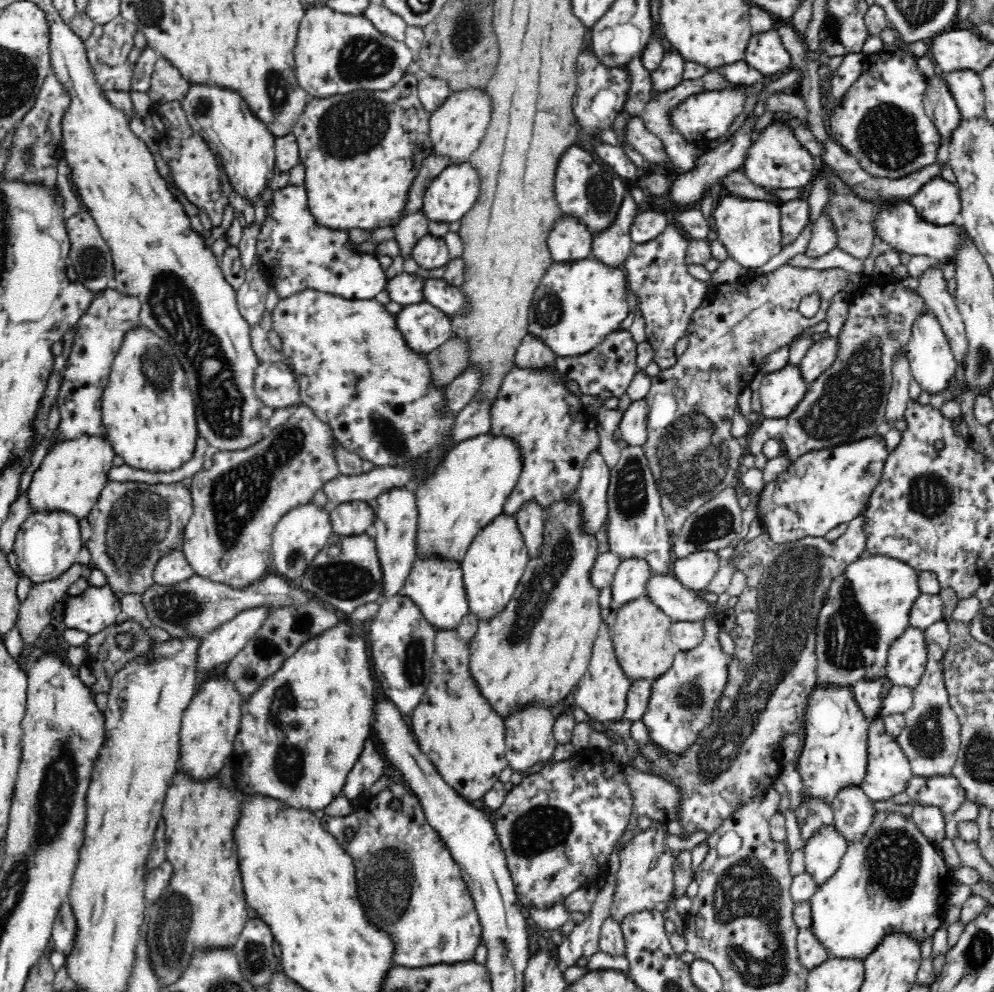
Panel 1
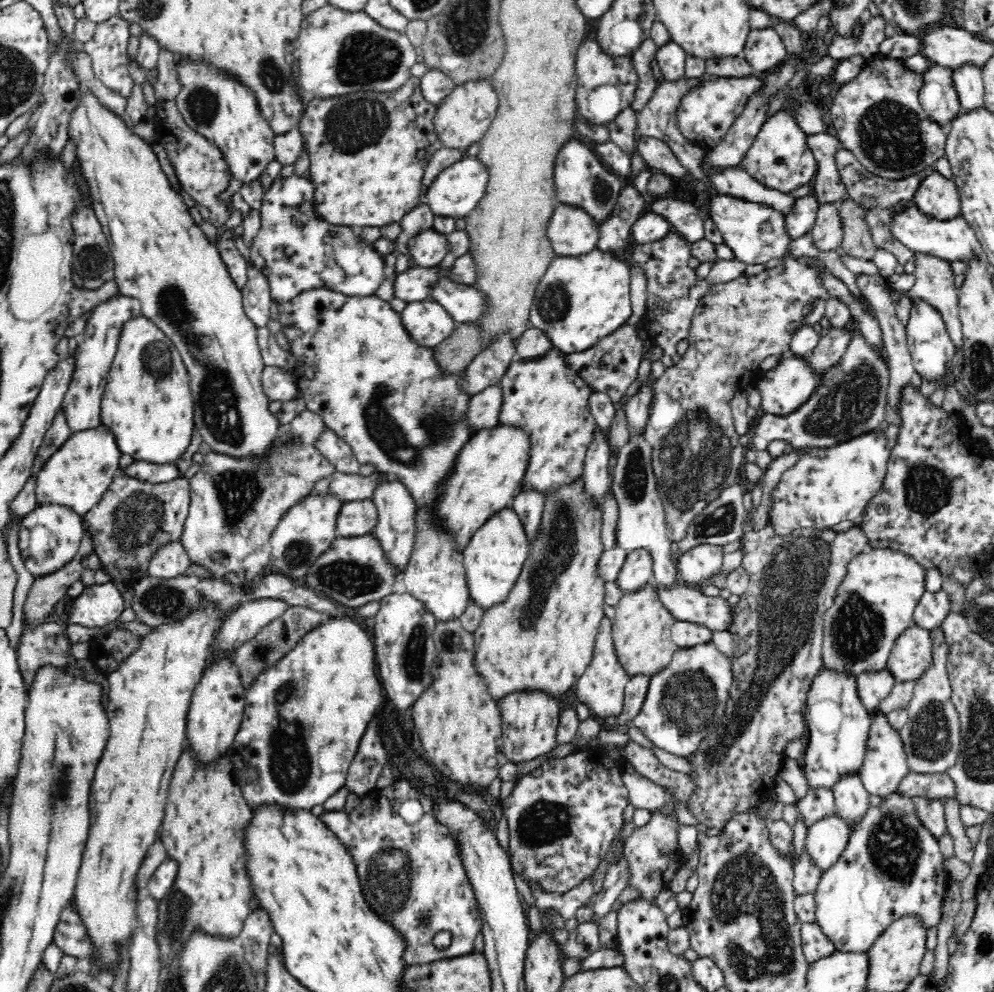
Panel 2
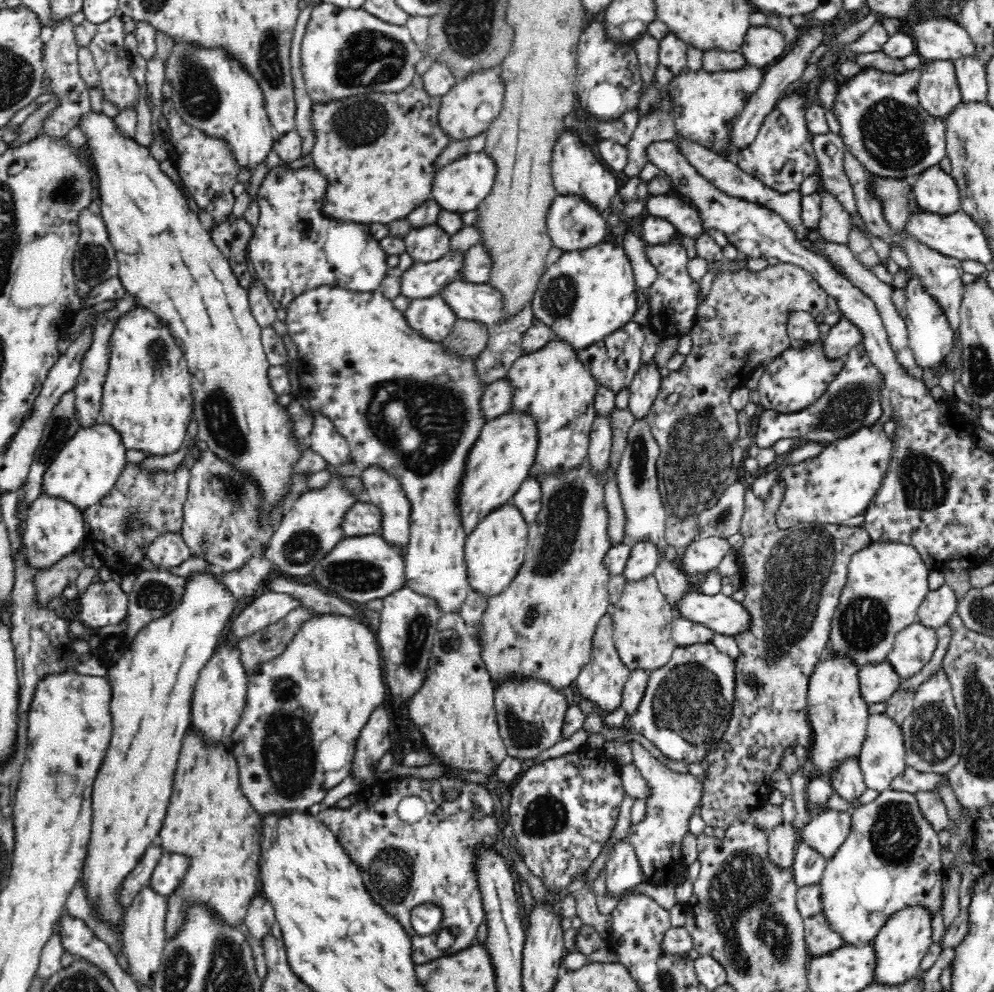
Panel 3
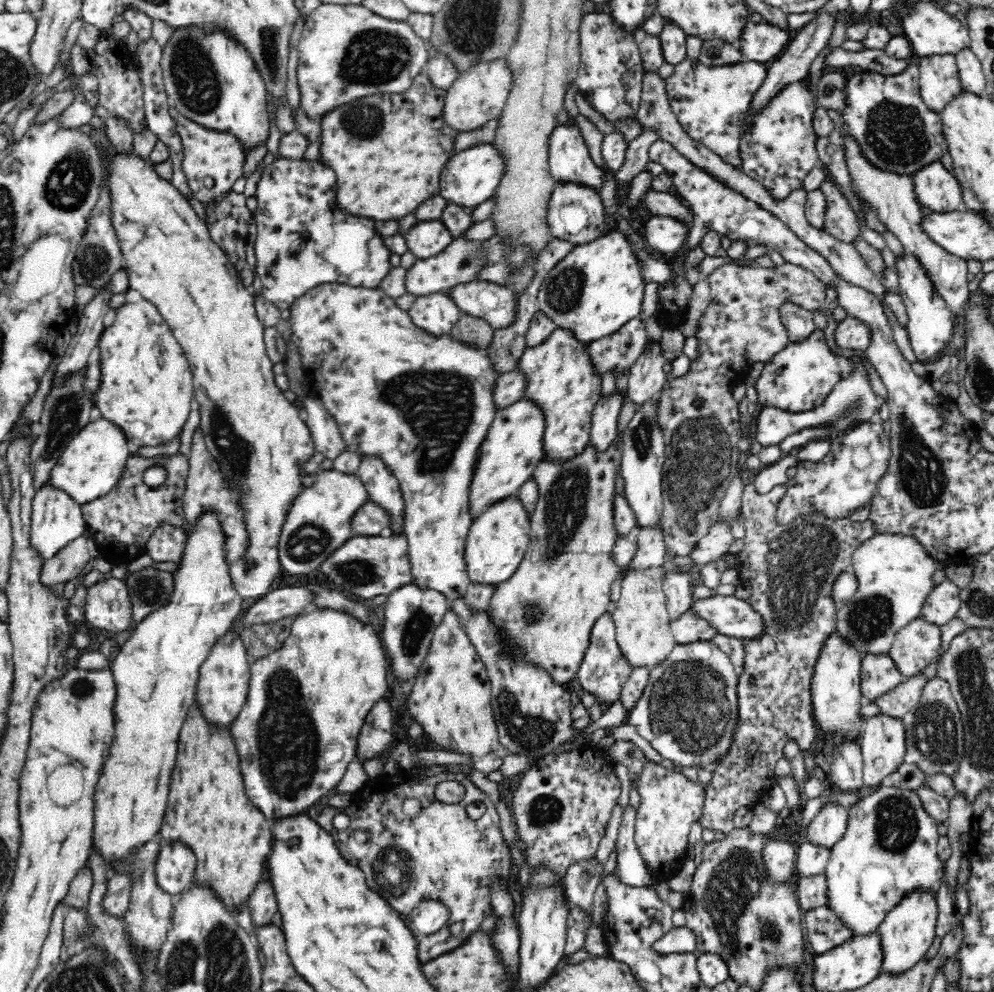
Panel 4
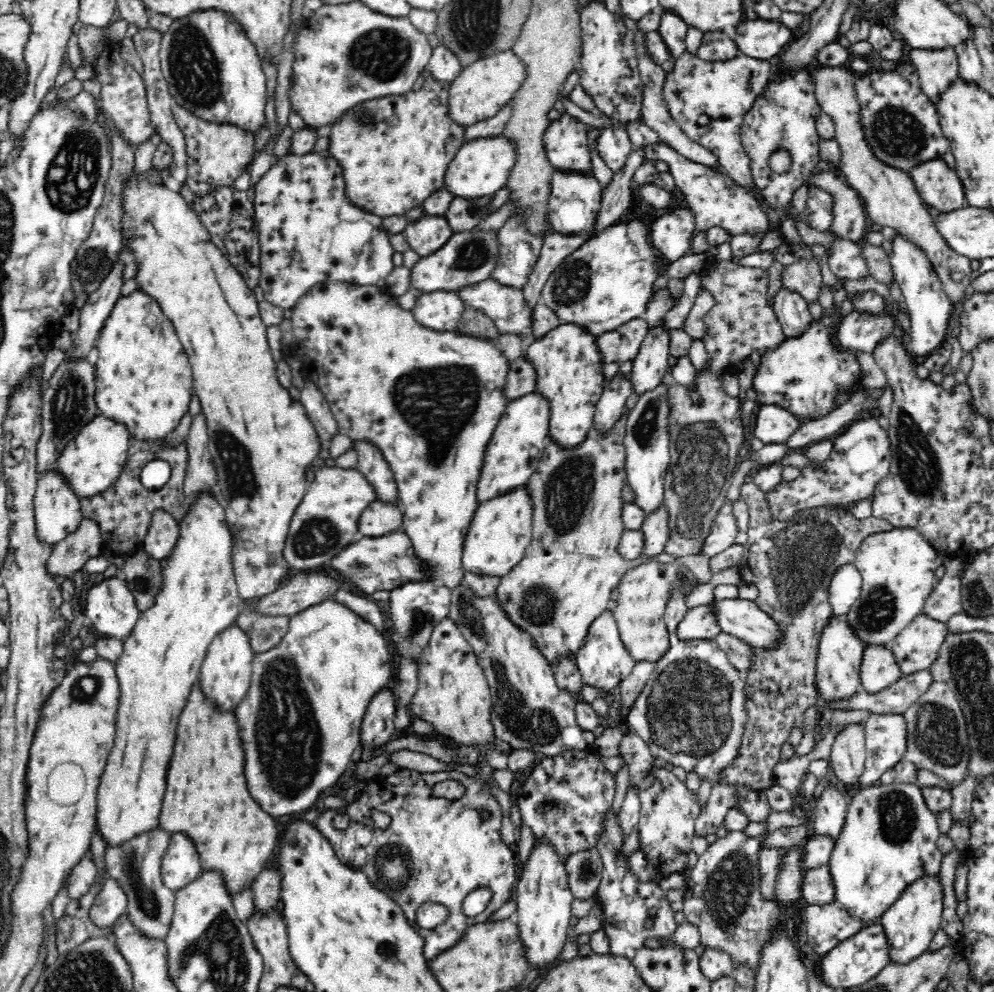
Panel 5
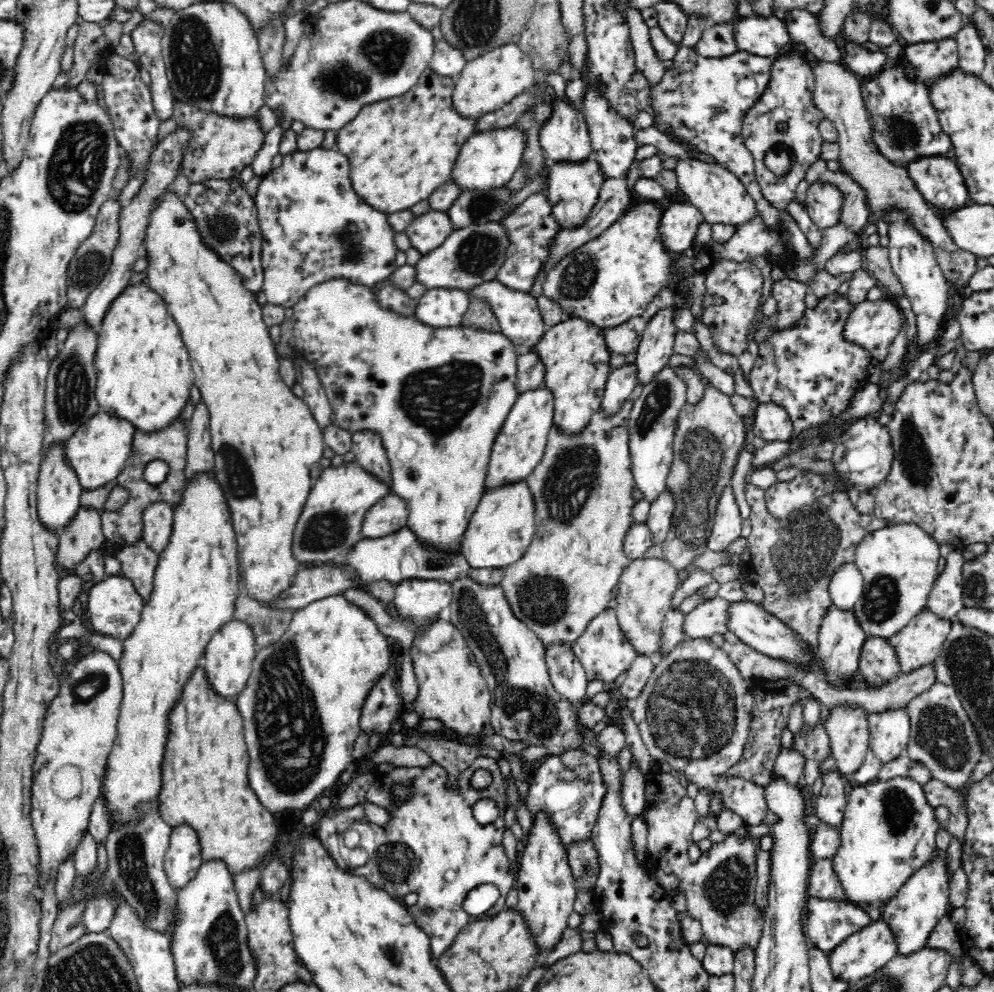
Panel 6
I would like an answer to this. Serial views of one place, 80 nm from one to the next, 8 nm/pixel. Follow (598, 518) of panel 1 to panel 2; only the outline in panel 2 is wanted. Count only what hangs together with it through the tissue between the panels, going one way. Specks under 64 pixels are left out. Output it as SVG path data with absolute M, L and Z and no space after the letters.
M598 426L594 429L591 441L581 476L586 481L586 490L592 497L596 495L598 505L601 506L609 484L609 469L612 468L609 462L612 450L609 434Z

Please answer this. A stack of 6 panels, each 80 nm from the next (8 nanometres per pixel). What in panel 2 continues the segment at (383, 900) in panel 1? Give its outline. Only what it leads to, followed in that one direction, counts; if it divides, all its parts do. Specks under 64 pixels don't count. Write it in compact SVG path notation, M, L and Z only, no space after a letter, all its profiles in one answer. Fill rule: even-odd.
M409 777L394 781L382 790L374 788L361 795L361 799L352 812L325 811L319 818L352 855L366 902L380 916L386 914L406 939L406 963L421 965L473 951L474 938L482 930L482 916L466 874L461 839L450 825L436 817L433 795ZM408 798L420 800L424 807L424 816L416 824L404 822L399 815L400 803ZM428 913L432 915L430 924L421 924L419 918ZM440 932L452 935L451 944L443 950L432 943Z

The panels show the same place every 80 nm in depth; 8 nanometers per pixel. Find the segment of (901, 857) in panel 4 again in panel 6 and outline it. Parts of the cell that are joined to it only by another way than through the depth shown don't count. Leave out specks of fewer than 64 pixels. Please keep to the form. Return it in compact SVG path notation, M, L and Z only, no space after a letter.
M895 776L866 785L854 785L840 824L840 848L832 858L834 869L846 889L846 900L868 911L872 901L884 899L888 902L902 883L919 866L931 859L931 855L937 850L935 836L939 828L935 808L928 803L923 786L909 776Z

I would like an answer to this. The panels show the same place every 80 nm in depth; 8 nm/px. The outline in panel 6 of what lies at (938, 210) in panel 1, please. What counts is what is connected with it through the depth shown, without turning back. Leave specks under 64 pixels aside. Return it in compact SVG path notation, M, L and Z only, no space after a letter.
M918 155L906 164L910 179L933 208L960 208L971 202L957 160L945 155Z

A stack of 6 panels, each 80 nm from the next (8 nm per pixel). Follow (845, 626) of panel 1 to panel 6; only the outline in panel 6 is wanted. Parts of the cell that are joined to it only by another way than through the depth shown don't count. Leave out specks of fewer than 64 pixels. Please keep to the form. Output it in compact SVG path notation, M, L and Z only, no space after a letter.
M894 523L867 534L855 548L854 564L863 576L861 597L853 606L866 636L888 638L924 607L938 576L940 544L918 523Z

